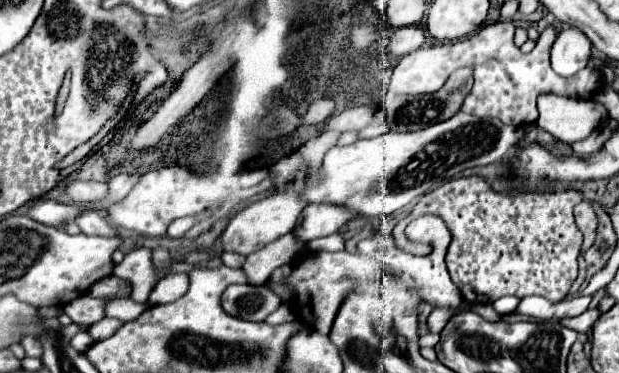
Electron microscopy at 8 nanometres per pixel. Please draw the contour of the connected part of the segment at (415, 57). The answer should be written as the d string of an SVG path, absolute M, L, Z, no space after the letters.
M499 21L493 25L483 27L475 37L457 41L457 43L447 43L447 45L433 45L433 47L425 47L419 51L413 51L409 55L405 55L399 65L395 67L395 71L390 79L388 91L383 93L393 93L393 95L425 95L425 93L433 93L437 89L441 89L443 81L459 67L473 67L475 69L475 85L471 89L471 93L467 95L461 111L475 115L475 117L497 117L501 119L505 125L513 125L513 127L521 127L521 125L529 125L531 121L537 119L537 97L541 93L557 93L557 95L565 95L571 99L579 99L579 101L589 101L593 99L603 85L603 77L601 71L593 71L593 69L585 69L579 71L575 77L561 77L551 69L549 63L549 51L553 47L557 39L557 31L555 25L547 25L535 45L535 49L531 53L521 53L519 47L515 47L513 43L513 23L511 21Z

